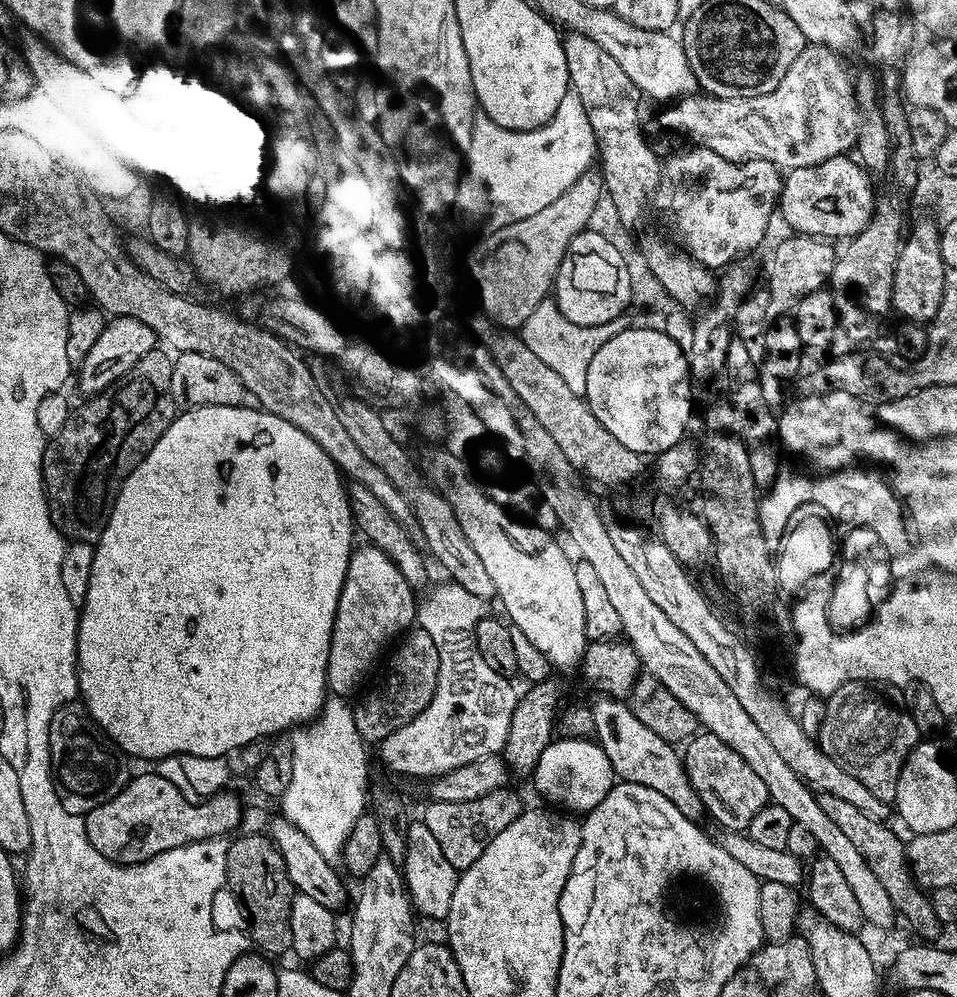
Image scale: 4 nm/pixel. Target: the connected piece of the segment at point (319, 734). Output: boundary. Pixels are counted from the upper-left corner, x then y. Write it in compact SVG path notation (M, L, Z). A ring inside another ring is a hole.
M331 698L332 700L325 699L322 707L319 709L320 717L317 718L313 724L308 724L296 737L293 738L292 744L290 743L290 757L292 760L292 777L288 782L288 788L285 789L288 793L288 814L284 817L288 819L290 816L290 823L296 820L294 826L300 824L298 830L302 831L303 828L351 828L355 824L356 817L361 811L360 803L362 805L366 800L366 791L369 789L370 781L368 782L368 756L364 753L366 744L360 739L360 734L355 728L355 722L353 720L353 709L350 707L349 701L344 698Z

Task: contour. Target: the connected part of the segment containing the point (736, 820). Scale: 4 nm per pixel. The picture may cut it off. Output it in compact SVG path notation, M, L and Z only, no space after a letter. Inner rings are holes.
M701 731L687 741L686 747L688 749L683 749L682 759L688 770L688 779L697 789L703 790L709 797L712 795L720 803L721 810L733 820L731 823L737 829L747 829L754 814L758 814L758 810L769 803L766 782L762 782L762 778L750 770L746 760L713 732Z

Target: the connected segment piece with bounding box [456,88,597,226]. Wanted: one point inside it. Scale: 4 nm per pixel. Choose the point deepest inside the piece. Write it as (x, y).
(511, 175)

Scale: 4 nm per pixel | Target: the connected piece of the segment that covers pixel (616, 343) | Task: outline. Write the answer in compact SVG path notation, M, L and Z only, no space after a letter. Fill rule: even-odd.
M633 326L614 335L590 358L590 370L586 370L586 390L583 398L588 408L623 446L641 458L655 457L685 439L685 432L692 424L693 373L689 357L680 360L685 353L673 337L663 332L656 336L659 327Z

